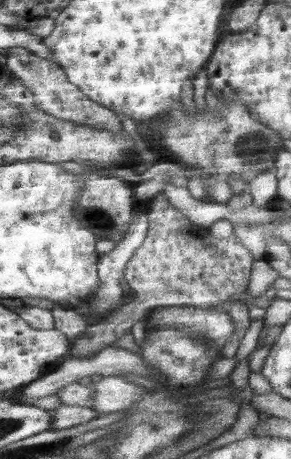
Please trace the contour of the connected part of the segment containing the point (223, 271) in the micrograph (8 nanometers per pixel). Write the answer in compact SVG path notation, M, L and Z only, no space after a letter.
M165 193L149 201L147 210L150 221L148 238L136 250L126 268L125 279L131 285L132 294L107 320L92 323L88 327L85 335L74 344L69 358L81 360L90 353L100 354L116 339L132 331L135 324L155 308L179 305L218 307L232 295L244 293L246 287L249 287L256 260L250 250L236 238L236 233L224 239L212 237L208 229L192 224L187 215L172 206L171 199Z

